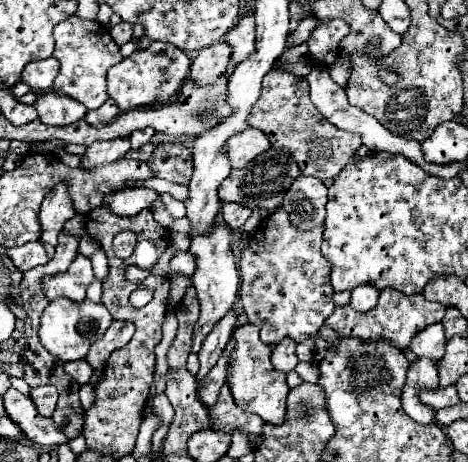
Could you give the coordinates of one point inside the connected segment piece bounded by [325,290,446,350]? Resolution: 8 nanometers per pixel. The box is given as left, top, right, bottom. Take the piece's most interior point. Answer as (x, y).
(396, 318)

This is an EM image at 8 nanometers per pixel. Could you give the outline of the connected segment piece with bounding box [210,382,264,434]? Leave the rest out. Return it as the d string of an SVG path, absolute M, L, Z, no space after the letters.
M224 382L218 402L210 408L210 422L212 428L216 430L232 432L236 428L242 428L246 434L262 434L262 426L264 426L264 420L258 414L250 414L240 406L236 406L228 382Z

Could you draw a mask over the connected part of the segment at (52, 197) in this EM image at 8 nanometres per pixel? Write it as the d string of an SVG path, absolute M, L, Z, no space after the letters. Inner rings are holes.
M64 182L54 184L54 188L50 188L40 208L40 226L42 226L40 240L56 246L56 238L62 230L62 224L70 220L74 214L76 210L74 210L74 204L70 202L66 184Z

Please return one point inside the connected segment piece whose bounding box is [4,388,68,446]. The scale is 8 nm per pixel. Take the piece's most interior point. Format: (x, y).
(20, 408)

